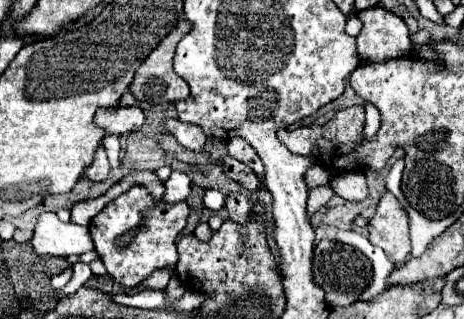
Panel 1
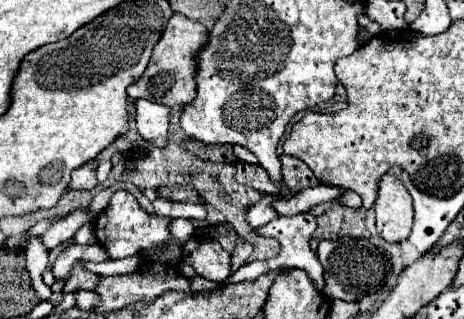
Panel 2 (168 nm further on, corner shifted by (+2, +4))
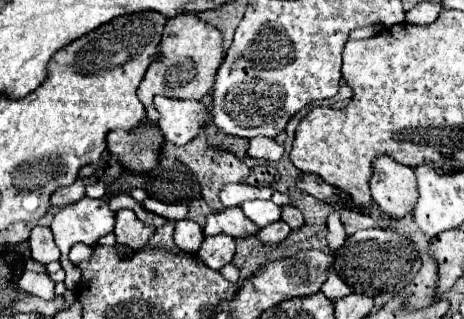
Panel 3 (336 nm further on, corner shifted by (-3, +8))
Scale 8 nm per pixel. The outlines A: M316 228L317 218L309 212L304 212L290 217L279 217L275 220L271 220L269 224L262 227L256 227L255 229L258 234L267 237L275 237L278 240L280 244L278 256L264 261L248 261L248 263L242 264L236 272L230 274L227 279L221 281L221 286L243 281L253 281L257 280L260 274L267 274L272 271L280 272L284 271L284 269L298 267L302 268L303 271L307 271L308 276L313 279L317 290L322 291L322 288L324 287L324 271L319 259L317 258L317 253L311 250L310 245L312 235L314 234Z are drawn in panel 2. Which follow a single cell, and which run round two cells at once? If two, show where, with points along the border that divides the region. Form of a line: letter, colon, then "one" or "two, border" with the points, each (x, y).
A: one

